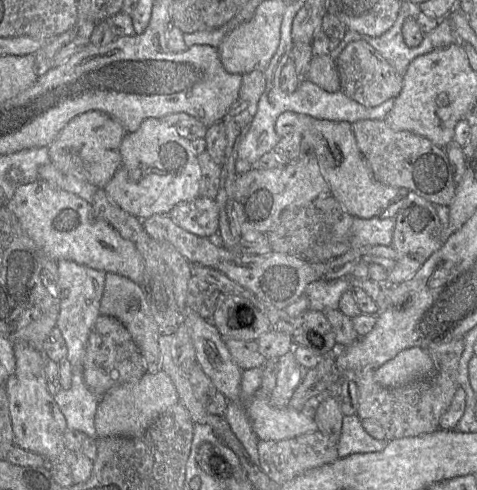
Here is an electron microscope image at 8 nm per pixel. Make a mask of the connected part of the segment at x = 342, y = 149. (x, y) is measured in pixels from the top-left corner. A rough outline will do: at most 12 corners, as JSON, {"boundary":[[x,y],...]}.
{"boundary":[[283,112],[275,131],[311,142],[330,194],[379,216],[398,188],[379,182],[349,122]]}

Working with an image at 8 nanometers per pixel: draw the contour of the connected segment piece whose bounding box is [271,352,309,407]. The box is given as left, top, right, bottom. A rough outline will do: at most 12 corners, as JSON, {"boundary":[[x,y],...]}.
{"boundary":[[294,352],[277,364],[272,404],[288,407],[308,370]]}

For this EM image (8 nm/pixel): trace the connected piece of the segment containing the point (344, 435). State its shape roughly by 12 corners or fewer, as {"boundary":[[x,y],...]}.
{"boundary":[[355,414],[343,419],[340,458],[382,451],[388,439],[376,439]]}

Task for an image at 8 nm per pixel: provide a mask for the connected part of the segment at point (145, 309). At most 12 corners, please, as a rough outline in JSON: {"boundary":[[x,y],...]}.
{"boundary":[[107,273],[100,314],[126,327],[162,371],[159,329],[141,284]]}

